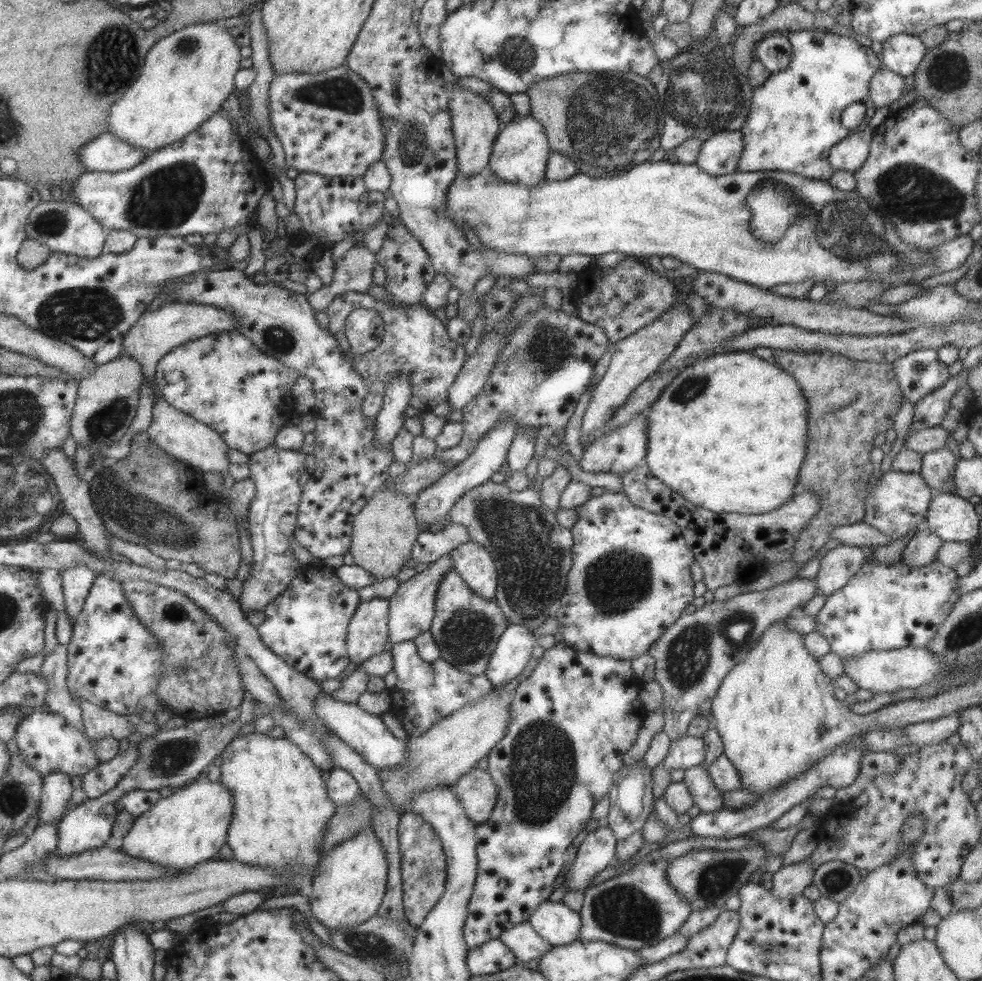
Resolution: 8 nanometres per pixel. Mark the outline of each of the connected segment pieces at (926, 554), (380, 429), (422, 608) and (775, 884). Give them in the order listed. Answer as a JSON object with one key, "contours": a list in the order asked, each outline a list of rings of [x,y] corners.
{"contours":[[[[921,526],[902,548],[902,558],[898,564],[909,568],[928,566],[935,561],[941,543],[942,541],[934,533]]],[[[396,376],[384,386],[382,405],[374,416],[374,444],[388,446],[402,427],[405,415],[404,408],[408,404],[410,395],[409,377]]],[[[449,554],[429,564],[423,572],[414,574],[408,580],[398,584],[388,601],[387,642],[392,645],[407,640],[413,641],[419,634],[429,631],[434,615],[436,586],[439,585],[438,582],[443,574],[447,574],[447,570],[453,570]]],[[[804,859],[777,869],[773,874],[769,874],[772,880],[770,893],[774,894],[775,898],[802,894],[803,889],[812,882],[813,870],[815,868],[811,868]]]]}

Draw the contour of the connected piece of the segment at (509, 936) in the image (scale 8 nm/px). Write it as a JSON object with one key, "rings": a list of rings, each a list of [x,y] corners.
{"rings":[[[527,921],[503,931],[498,939],[513,953],[517,962],[535,960],[553,947],[547,944]]]}

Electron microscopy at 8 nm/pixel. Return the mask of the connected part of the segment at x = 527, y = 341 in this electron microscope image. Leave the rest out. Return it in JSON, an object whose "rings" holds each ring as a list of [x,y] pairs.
{"rings":[[[543,304],[534,311],[527,311],[527,314],[520,319],[520,323],[508,334],[504,345],[500,348],[499,356],[488,370],[487,380],[481,390],[462,408],[461,440],[451,448],[436,450],[436,455],[443,462],[455,466],[471,454],[479,439],[485,436],[494,424],[498,424],[504,418],[516,422],[522,428],[548,426],[549,429],[560,432],[569,420],[579,396],[590,383],[594,362],[607,350],[608,343],[603,329],[583,322],[577,316],[566,314],[561,309],[552,310]]]}

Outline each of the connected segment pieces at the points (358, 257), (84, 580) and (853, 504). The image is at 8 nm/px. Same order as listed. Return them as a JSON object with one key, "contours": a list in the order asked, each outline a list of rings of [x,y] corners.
{"contours":[[[[350,247],[345,255],[337,261],[332,273],[332,280],[327,286],[319,288],[306,299],[315,313],[325,311],[335,295],[343,292],[367,293],[373,285],[373,268],[376,265],[376,256],[367,247]]],[[[69,567],[63,569],[60,575],[64,612],[73,620],[82,609],[89,587],[97,575],[85,567]]],[[[773,349],[772,351],[773,360],[781,370],[795,379],[807,404],[807,446],[805,446],[807,450],[798,470],[796,482],[798,490],[813,492],[821,506],[794,542],[793,561],[789,564],[804,566],[825,542],[829,541],[829,532],[833,528],[854,524],[864,518],[864,499],[867,496],[865,485],[874,467],[869,460],[869,451],[873,448],[872,439],[879,433],[885,433],[892,426],[904,396],[895,380],[892,363],[855,360],[830,350],[799,352]]]]}

